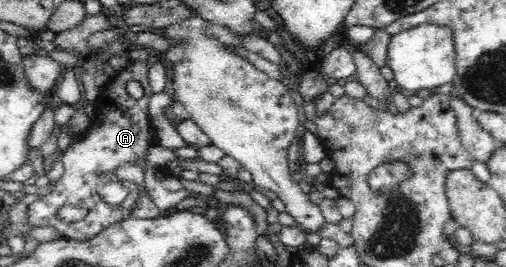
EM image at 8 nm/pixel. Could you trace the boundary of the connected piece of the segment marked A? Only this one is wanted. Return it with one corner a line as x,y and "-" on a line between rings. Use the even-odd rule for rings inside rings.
131,60
130,63
122,70
116,73
109,81
101,88
99,98
96,100
95,107
97,111
95,116
92,117
92,124
88,127
86,133
78,140
74,140
69,146
62,151
61,163
65,168
61,178
55,183
52,191
45,196
40,196
36,201
28,205
28,225
32,227
53,227
56,231
59,231
68,240
86,241
95,237
109,226
110,223
90,223
89,218
83,218
77,222
63,221
58,218
58,209
62,209
64,205
74,205
74,207
102,207
102,213
104,211
110,211
110,209
104,209
106,202
102,205
100,203
101,197
98,195
98,189
100,185
108,183
108,181
118,181
120,178
115,175
116,169
122,165
122,163
134,163
139,161
144,166
144,157
148,155
148,149
152,145
157,145
157,138
155,137
155,130
151,123
150,115
148,112
148,106
150,98
153,95
150,84
148,83
148,65
144,60
-
128,81
138,81
142,88
144,88
145,95
142,99
133,99
126,91
126,83

